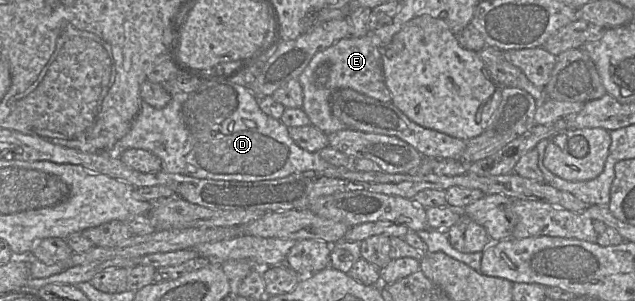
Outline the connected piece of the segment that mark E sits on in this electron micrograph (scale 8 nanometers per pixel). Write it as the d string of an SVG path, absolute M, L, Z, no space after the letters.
M371 34L341 39L316 53L299 75L298 81L303 91L302 109L311 125L325 134L348 129L347 125L332 113L330 96L338 89L349 88L381 102L392 101L391 93L385 84L381 49Z

